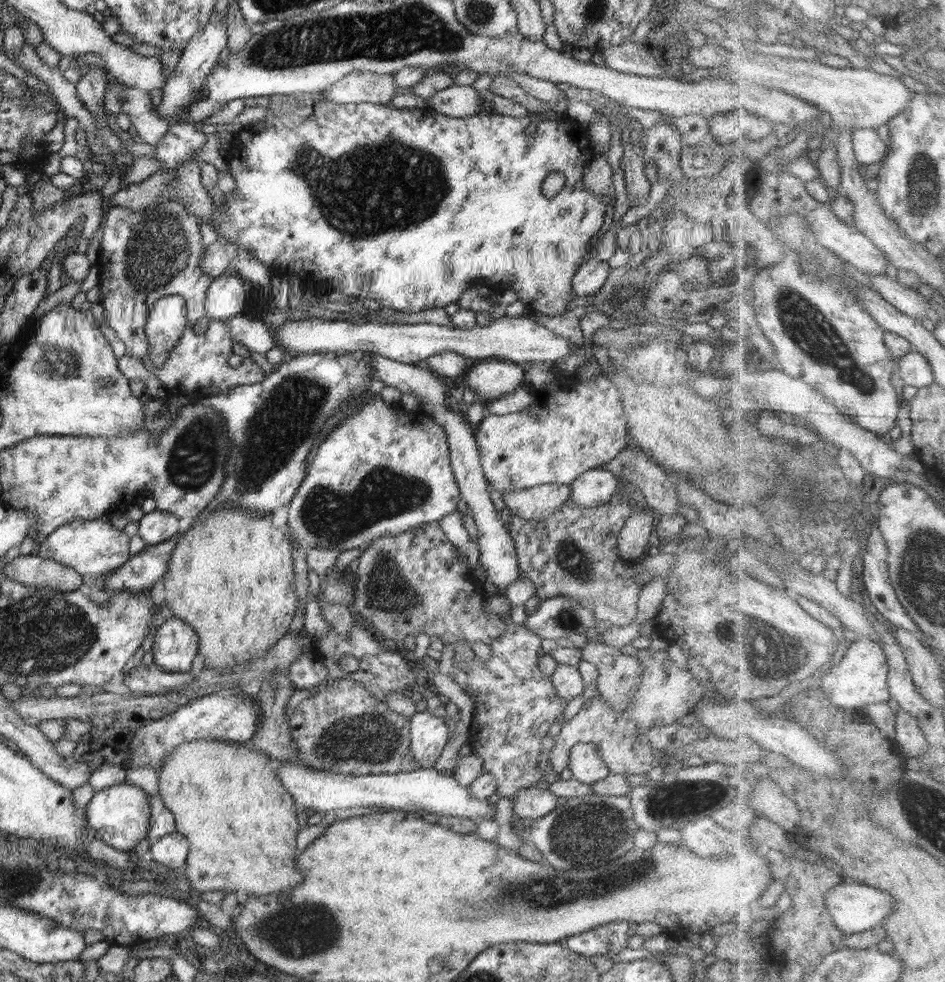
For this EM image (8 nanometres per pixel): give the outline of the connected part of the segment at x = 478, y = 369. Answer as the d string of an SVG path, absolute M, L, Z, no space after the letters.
M488 359L476 362L467 373L467 386L478 393L485 402L497 399L499 396L516 392L522 388L525 366L510 361Z

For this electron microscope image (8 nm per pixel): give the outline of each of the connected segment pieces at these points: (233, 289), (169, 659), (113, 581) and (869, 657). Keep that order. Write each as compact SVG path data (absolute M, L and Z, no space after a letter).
M233 271L215 278L208 287L204 302L206 316L194 325L196 334L208 329L210 320L226 321L241 315L246 304L244 281Z
M172 616L155 630L151 646L153 663L164 672L188 672L199 652L198 647L196 631L183 620Z
M178 533L170 540L164 541L162 544L147 545L137 555L132 555L122 566L119 566L108 577L107 575L98 580L100 583L105 582L105 587L108 590L113 590L115 593L124 592L142 592L143 590L151 589L158 580L162 580L168 570L168 561L170 560L173 548L176 548L181 534Z
M870 637L859 638L849 647L844 659L824 678L824 689L838 706L859 710L871 704L882 704L893 698L889 678L891 665L883 646Z

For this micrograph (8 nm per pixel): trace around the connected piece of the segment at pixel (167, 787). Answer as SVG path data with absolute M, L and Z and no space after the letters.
M196 740L190 743L183 743L176 748L172 755L168 755L166 763L161 766L161 770L158 770L158 794L175 816L175 831L188 839L190 852L188 852L183 874L191 888L200 893L214 892L214 890L216 892L223 890L225 893L237 892L241 898L248 899L248 897L252 896L264 896L264 894L270 894L270 892L282 892L282 890L288 890L288 888L292 888L292 886L302 882L302 872L296 868L296 858L300 854L300 850L296 848L296 835L301 829L300 825L298 825L299 810L295 805L292 794L289 794L284 789L280 779L278 779L278 763L276 759L268 757L266 753L254 749L251 743L240 745L226 743L226 741Z

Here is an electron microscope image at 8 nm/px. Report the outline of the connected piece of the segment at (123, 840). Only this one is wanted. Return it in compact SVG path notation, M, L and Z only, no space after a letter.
M124 782L95 793L88 803L85 815L89 826L97 832L104 844L125 853L133 853L138 842L147 838L151 819L149 796L140 788Z

